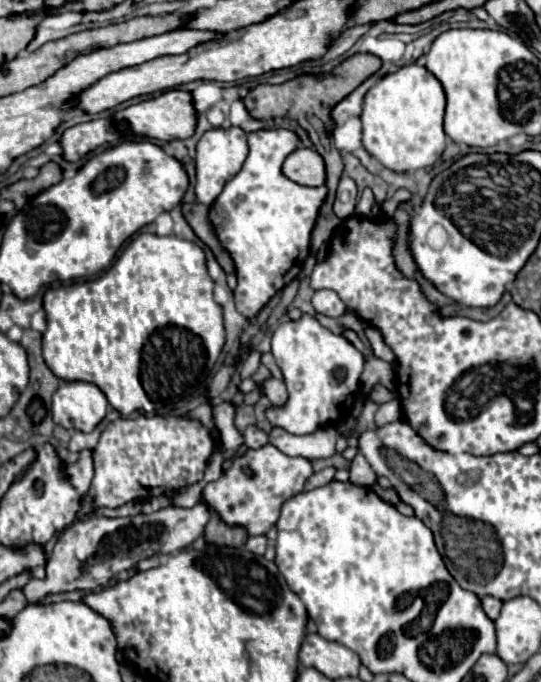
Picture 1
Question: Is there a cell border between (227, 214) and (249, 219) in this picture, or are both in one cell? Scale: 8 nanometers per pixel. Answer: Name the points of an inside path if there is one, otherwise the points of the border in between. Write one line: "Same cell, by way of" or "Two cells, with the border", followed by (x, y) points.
Same cell, by way of (239, 219)

